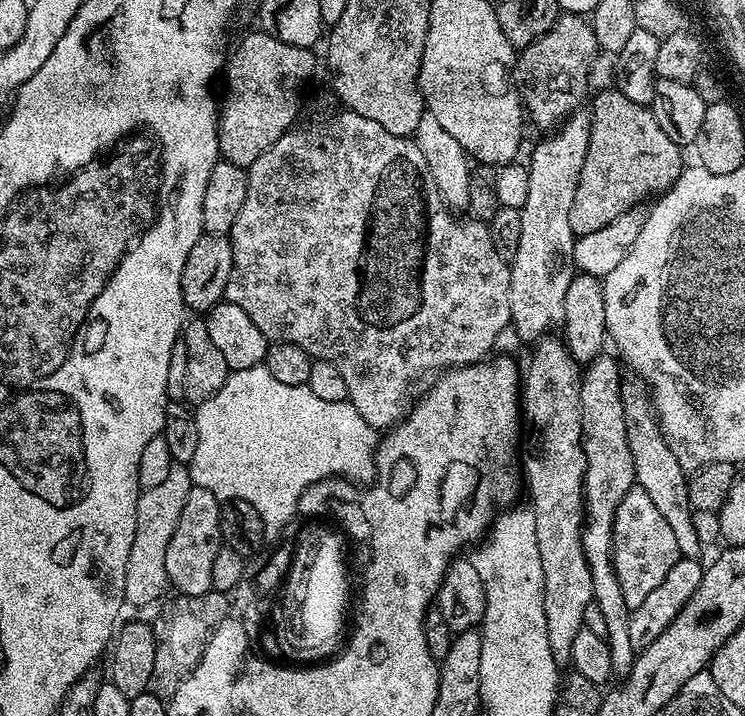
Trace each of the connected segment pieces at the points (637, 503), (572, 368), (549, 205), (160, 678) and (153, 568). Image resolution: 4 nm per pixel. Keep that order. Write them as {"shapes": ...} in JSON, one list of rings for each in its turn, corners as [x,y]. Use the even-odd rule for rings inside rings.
{"shapes":[[[[634,486],[618,502],[618,510],[614,514],[612,527],[612,565],[618,574],[618,586],[622,588],[624,601],[628,609],[642,606],[646,594],[662,583],[662,578],[674,570],[674,566],[681,560],[677,539],[674,531],[661,511],[651,502],[648,493],[639,486]]],[[[544,338],[535,345],[536,348],[532,352],[532,361],[528,364],[528,372],[523,373],[522,376],[522,416],[526,421],[526,444],[528,440],[528,453],[523,453],[522,456],[522,476],[526,481],[526,488],[528,484],[528,496],[532,501],[530,501],[530,507],[532,513],[534,514],[534,534],[538,534],[538,558],[542,558],[542,571],[543,577],[545,579],[545,606],[546,606],[546,628],[549,630],[549,644],[550,650],[553,652],[553,657],[556,659],[556,663],[560,666],[567,665],[572,659],[572,647],[574,646],[574,637],[578,634],[578,630],[584,627],[584,615],[586,614],[586,606],[590,606],[594,603],[592,598],[592,579],[590,578],[590,566],[586,562],[586,554],[582,550],[582,534],[584,533],[584,475],[586,474],[586,454],[584,453],[584,435],[582,434],[582,398],[580,397],[580,382],[582,379],[582,368],[581,365],[577,364],[575,358],[573,358],[570,350],[566,345],[564,345],[563,339],[556,338],[556,340],[548,340],[552,338]]],[[[577,110],[559,125],[532,152],[532,161],[527,161],[529,190],[526,202],[519,208],[522,230],[519,231],[518,252],[510,263],[510,310],[511,327],[524,340],[536,342],[564,318],[566,289],[578,274],[574,262],[576,235],[570,230],[570,210],[574,206],[574,194],[578,191],[578,178],[582,178],[582,166],[586,163],[586,146],[590,146],[592,117],[587,111]]],[[[211,591],[206,594],[194,594],[193,596],[173,595],[173,600],[157,614],[156,620],[151,621],[152,633],[156,639],[154,650],[154,674],[152,675],[151,691],[161,698],[170,698],[186,682],[186,678],[196,669],[210,638],[216,627],[225,620],[230,612],[230,600],[223,592]]],[[[173,462],[168,476],[160,485],[141,491],[134,526],[134,546],[130,546],[130,558],[126,562],[124,599],[129,605],[137,604],[138,607],[144,608],[147,604],[154,603],[164,591],[169,591],[166,546],[170,546],[170,538],[174,538],[178,518],[182,518],[182,506],[186,506],[186,497],[192,487],[194,485],[189,465]]]]}

